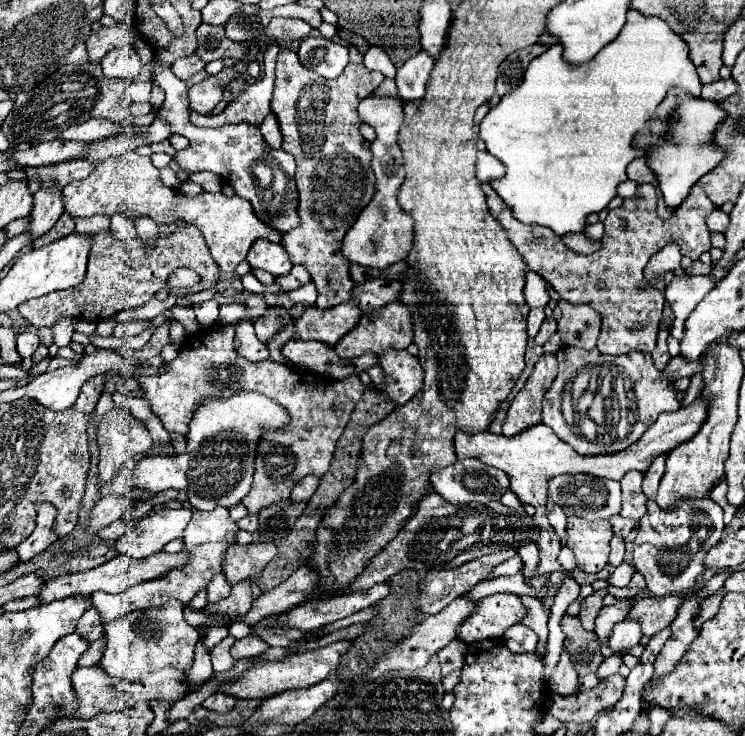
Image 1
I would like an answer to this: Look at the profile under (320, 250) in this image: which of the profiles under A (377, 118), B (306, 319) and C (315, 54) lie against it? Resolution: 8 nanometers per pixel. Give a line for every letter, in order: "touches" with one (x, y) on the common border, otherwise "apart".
A: touches (371, 198)
B: touches (331, 307)
C: touches (315, 71)

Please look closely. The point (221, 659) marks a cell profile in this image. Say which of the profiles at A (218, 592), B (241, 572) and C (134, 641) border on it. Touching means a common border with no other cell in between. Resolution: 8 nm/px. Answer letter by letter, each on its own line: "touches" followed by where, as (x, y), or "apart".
A: apart
B: apart
C: apart

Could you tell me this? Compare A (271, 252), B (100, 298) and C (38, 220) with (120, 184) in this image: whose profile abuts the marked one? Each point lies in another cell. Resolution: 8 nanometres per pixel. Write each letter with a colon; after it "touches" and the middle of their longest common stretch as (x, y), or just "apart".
A: touches (258, 239)
B: touches (207, 246)
C: touches (63, 199)

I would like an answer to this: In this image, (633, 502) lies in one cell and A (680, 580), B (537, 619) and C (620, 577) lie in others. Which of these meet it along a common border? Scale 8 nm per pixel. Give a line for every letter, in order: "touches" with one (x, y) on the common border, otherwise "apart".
A: touches (645, 512)
B: apart
C: apart

